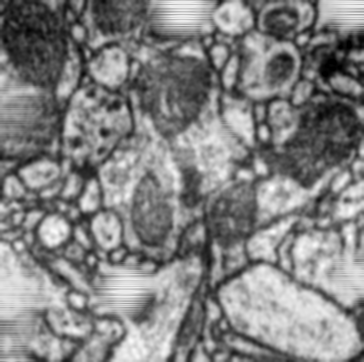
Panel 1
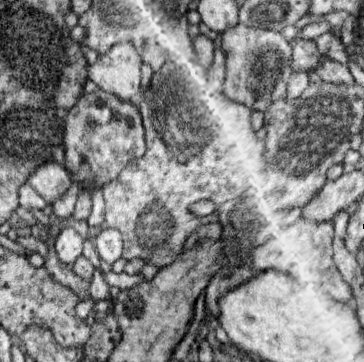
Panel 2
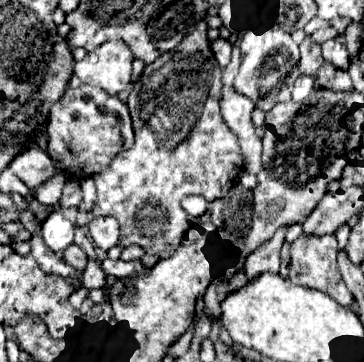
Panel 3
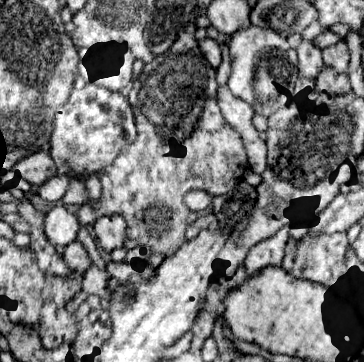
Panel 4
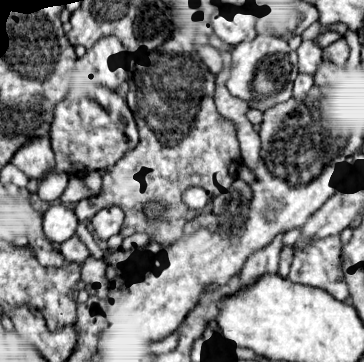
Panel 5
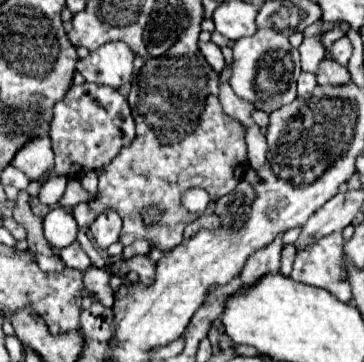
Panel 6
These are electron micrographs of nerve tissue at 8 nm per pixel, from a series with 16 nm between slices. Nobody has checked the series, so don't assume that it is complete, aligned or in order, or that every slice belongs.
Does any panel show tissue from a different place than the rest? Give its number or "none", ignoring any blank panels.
none

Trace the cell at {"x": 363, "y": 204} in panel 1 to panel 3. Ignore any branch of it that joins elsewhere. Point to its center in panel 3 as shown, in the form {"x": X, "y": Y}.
{"x": 335, "y": 209}

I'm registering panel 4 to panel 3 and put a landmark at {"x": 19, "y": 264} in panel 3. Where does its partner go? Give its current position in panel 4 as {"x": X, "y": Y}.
{"x": 18, "y": 260}

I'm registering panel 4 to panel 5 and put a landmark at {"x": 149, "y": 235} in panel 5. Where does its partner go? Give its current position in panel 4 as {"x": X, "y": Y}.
{"x": 153, "y": 245}

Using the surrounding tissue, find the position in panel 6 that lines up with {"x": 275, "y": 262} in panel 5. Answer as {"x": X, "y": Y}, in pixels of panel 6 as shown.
{"x": 277, "y": 260}

